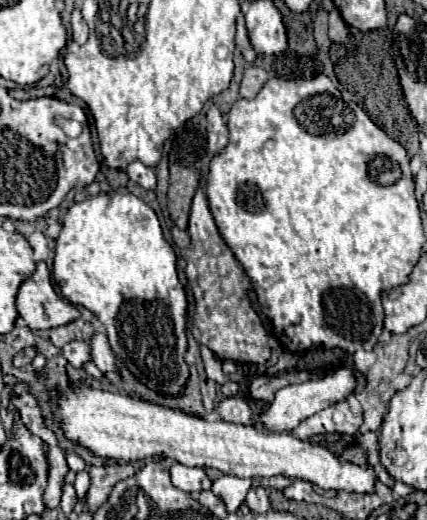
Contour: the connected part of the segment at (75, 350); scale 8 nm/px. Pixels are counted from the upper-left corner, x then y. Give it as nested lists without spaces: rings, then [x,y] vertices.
[[[68,342],[62,348],[62,356],[76,368],[82,368],[84,362],[90,360],[90,346],[86,342]]]

